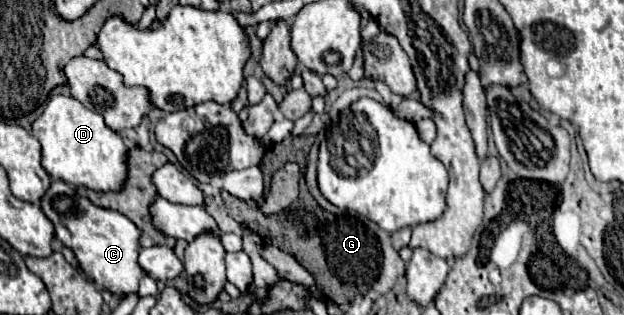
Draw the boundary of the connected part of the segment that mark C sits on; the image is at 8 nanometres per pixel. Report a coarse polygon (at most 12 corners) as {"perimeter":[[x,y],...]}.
{"perimeter":[[51,181],[39,207],[99,289],[137,291],[141,233]]}

